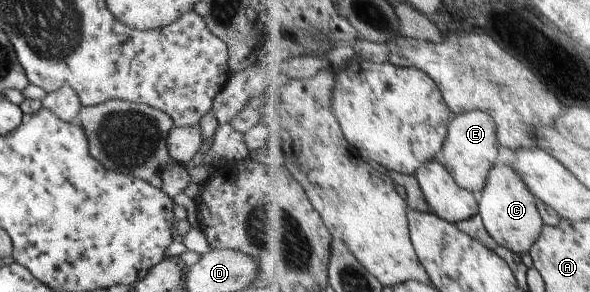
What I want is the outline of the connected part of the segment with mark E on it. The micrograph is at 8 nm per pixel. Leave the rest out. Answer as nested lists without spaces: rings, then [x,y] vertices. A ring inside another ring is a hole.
[[[467,111],[453,118],[438,159],[448,166],[463,188],[479,194],[488,184],[489,173],[497,164],[499,144],[496,120],[485,111]]]

